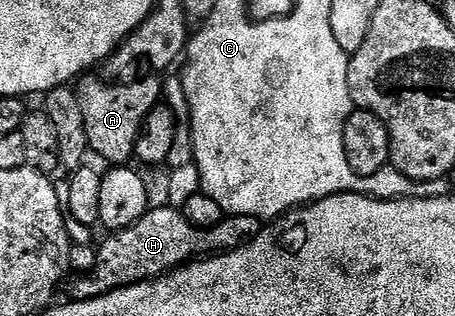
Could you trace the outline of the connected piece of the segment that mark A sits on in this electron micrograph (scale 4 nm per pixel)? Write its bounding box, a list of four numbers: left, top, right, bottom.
[76,74,162,166]

